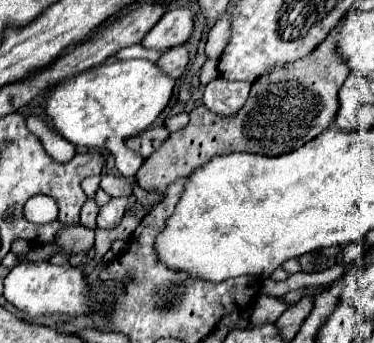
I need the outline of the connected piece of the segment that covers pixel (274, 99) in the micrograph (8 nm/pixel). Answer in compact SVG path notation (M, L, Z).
M335 29L331 35L309 55L295 63L275 65L271 73L261 75L253 87L247 103L231 117L221 117L205 105L189 113L189 123L169 135L169 139L141 165L137 181L145 191L159 189L165 193L167 185L179 177L187 177L195 167L207 163L211 157L231 151L259 153L259 155L285 155L295 151L327 131L337 115L337 93L347 79L347 69L335 57Z

